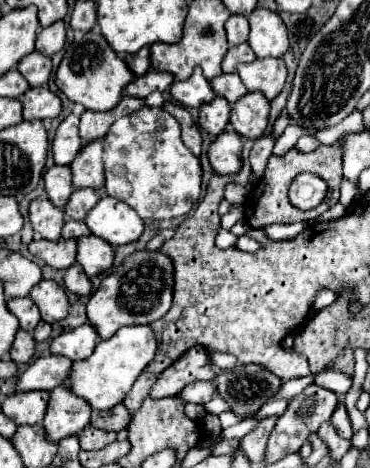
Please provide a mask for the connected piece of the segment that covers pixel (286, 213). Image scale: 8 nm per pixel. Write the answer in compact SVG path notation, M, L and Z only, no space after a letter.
M334 143L334 145L320 145L318 149L314 149L312 153L300 153L300 151L288 151L282 157L270 155L268 159L268 167L264 177L256 183L256 187L252 189L252 193L248 193L248 199L244 203L244 217L248 221L250 227L258 229L258 227L268 227L274 223L298 223L298 221L312 221L318 219L322 213L312 213L312 211L300 211L296 207L292 207L290 199L288 199L288 189L292 185L292 181L300 175L300 173L314 173L318 177L322 177L328 183L330 191L338 191L340 183L342 183L342 143Z

